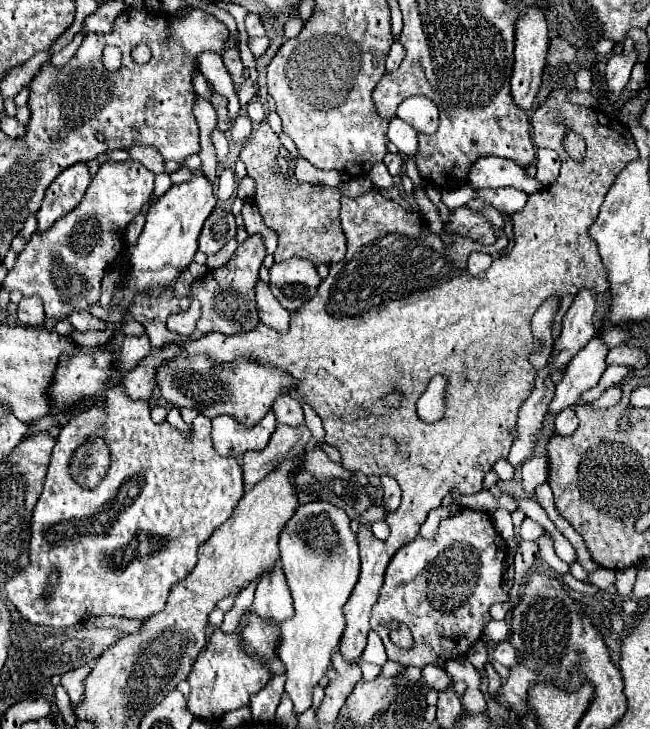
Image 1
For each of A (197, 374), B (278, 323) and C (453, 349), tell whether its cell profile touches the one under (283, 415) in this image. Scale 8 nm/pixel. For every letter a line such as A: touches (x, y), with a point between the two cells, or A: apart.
A: touches (275, 399)
B: apart
C: touches (293, 397)

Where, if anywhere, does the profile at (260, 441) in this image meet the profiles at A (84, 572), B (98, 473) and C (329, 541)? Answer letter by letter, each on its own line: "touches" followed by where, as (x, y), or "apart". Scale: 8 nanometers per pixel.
A: touches (215, 448)
B: apart
C: apart

